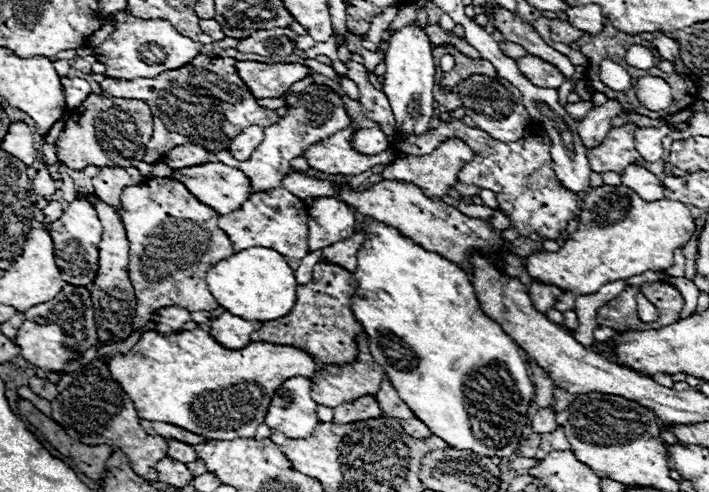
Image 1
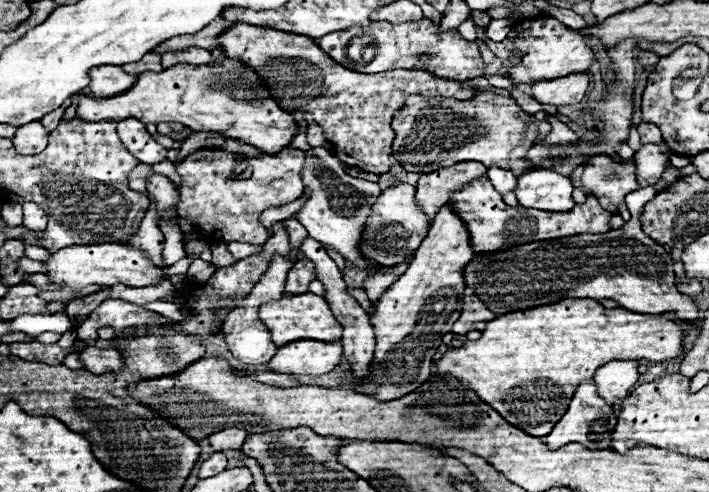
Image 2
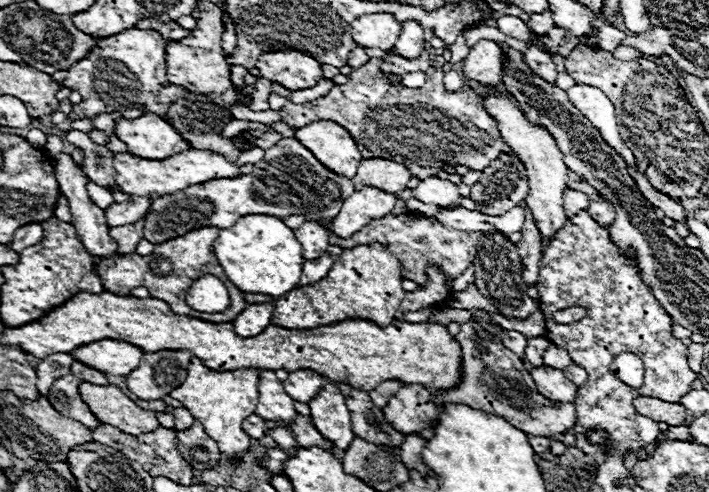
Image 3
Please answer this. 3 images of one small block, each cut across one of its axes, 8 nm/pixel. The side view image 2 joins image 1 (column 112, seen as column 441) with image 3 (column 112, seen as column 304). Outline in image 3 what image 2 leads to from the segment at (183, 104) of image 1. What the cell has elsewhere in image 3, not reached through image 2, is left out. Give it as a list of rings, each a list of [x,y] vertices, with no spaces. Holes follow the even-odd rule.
[[[130,28],[118,36],[98,38],[94,50],[82,62],[76,62],[70,70],[62,70],[52,74],[52,78],[82,94],[82,104],[76,104],[70,112],[70,120],[80,118],[94,118],[96,114],[110,114],[110,112],[124,112],[132,108],[146,108],[146,112],[154,112],[158,116],[166,114],[166,108],[180,96],[188,92],[182,86],[174,86],[166,80],[166,60],[164,60],[166,40],[156,30],[138,30]],[[116,62],[122,62],[132,74],[134,80],[126,78],[124,74],[116,72]]]

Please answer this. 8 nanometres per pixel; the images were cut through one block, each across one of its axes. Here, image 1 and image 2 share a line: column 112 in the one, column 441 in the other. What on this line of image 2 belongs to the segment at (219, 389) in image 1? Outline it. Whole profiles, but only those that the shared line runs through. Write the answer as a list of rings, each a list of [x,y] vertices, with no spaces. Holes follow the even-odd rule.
[[[566,298],[556,304],[536,306],[528,310],[508,312],[486,322],[480,340],[466,342],[458,350],[448,350],[436,362],[436,374],[454,376],[464,386],[476,392],[482,402],[488,402],[506,422],[532,436],[546,436],[554,424],[564,416],[574,396],[576,386],[582,380],[594,376],[594,372],[610,360],[648,360],[664,362],[676,358],[682,350],[682,330],[676,322],[664,320],[664,314],[636,314],[626,308],[604,308],[590,298]]]

